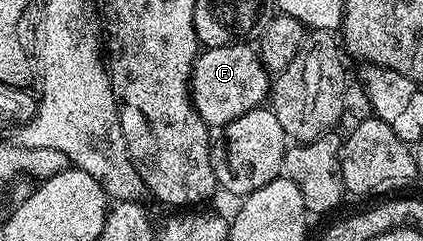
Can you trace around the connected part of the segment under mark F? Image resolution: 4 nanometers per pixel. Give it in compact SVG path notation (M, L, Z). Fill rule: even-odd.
M245 43L224 45L198 52L189 77L189 92L199 115L210 127L226 127L252 109L266 104L271 93L271 74L263 67L256 48Z

